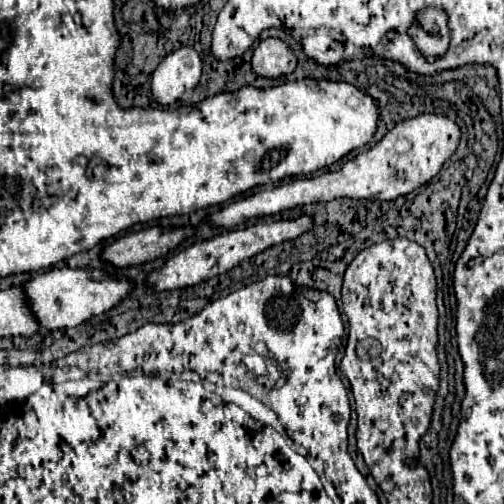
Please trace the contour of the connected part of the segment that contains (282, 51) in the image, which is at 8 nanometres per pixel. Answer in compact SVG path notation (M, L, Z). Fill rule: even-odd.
M278 38L260 42L252 56L252 70L262 78L280 78L292 74L296 68L296 56Z

